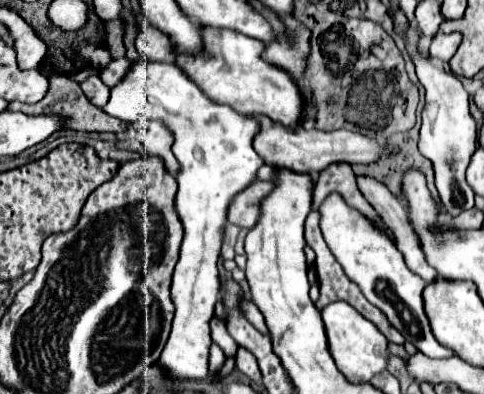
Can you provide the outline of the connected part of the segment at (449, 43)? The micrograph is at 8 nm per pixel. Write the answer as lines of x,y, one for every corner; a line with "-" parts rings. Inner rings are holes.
439,32
433,40
431,40
431,48
429,48
429,54
437,60
443,60
443,62
449,62
453,58
453,54
457,52
461,44
461,36
459,34
443,34

